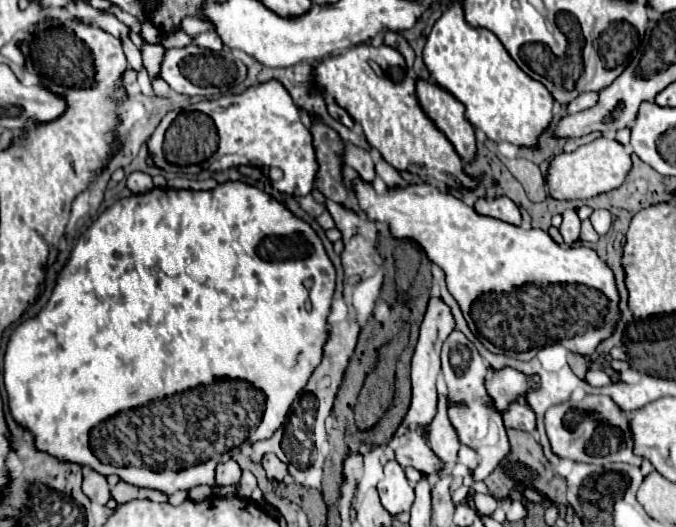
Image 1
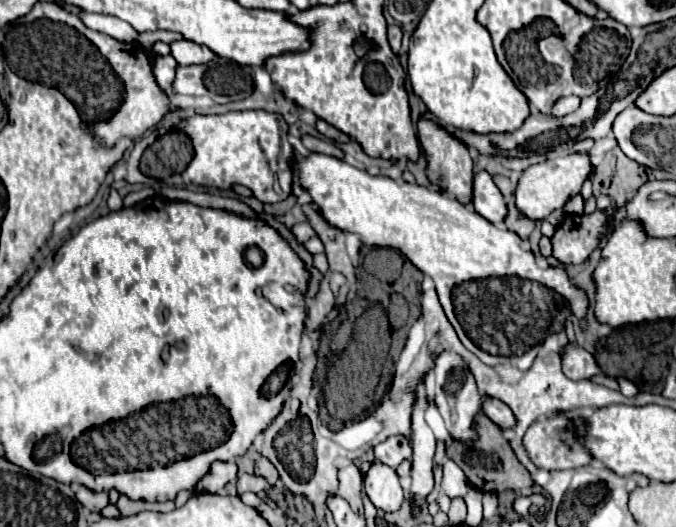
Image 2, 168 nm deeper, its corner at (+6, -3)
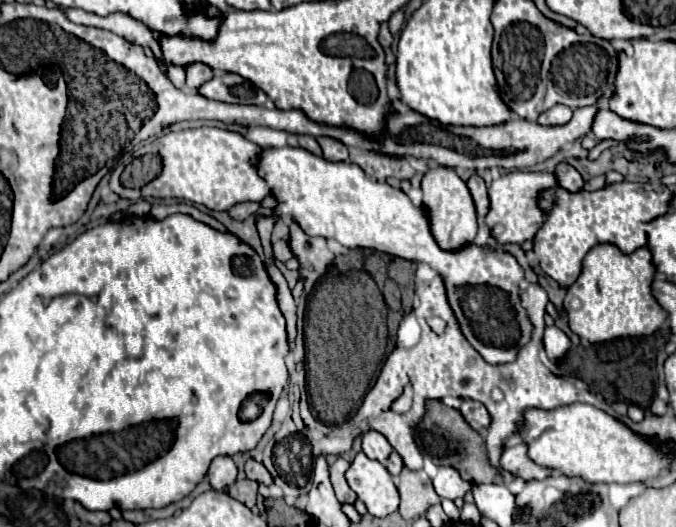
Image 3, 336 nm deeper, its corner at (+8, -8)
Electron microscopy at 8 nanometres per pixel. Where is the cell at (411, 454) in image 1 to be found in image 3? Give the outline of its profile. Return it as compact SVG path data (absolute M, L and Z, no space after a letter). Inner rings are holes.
M366 431L362 435L362 451L366 453L366 457L376 459L380 463L386 463L388 455L394 451L392 445L384 439L384 435L380 435L378 431Z

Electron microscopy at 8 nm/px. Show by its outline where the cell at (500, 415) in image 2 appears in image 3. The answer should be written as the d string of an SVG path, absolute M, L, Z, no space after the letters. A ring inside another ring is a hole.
M464 399L462 405L460 405L460 413L464 415L464 421L468 421L468 425L476 431L482 431L488 427L490 423L490 415L486 411L486 407L478 401L472 401L472 399Z

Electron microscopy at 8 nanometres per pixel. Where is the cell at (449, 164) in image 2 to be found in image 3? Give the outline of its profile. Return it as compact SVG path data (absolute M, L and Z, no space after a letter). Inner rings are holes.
M446 167L432 169L422 179L422 207L428 215L428 223L432 227L432 237L444 251L458 251L460 247L466 247L474 241L478 223L476 223L476 209L472 203L472 195L466 187L466 183Z

